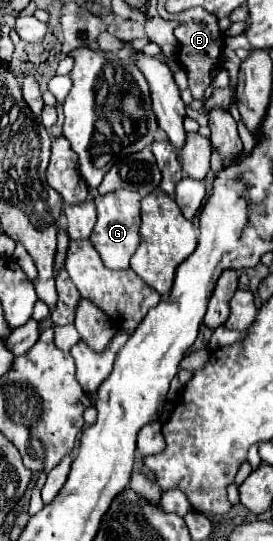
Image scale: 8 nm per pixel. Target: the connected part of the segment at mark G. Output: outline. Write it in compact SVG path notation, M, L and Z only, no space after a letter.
M119 189L95 199L97 225L91 233L91 243L109 269L129 269L129 259L139 247L139 193Z

